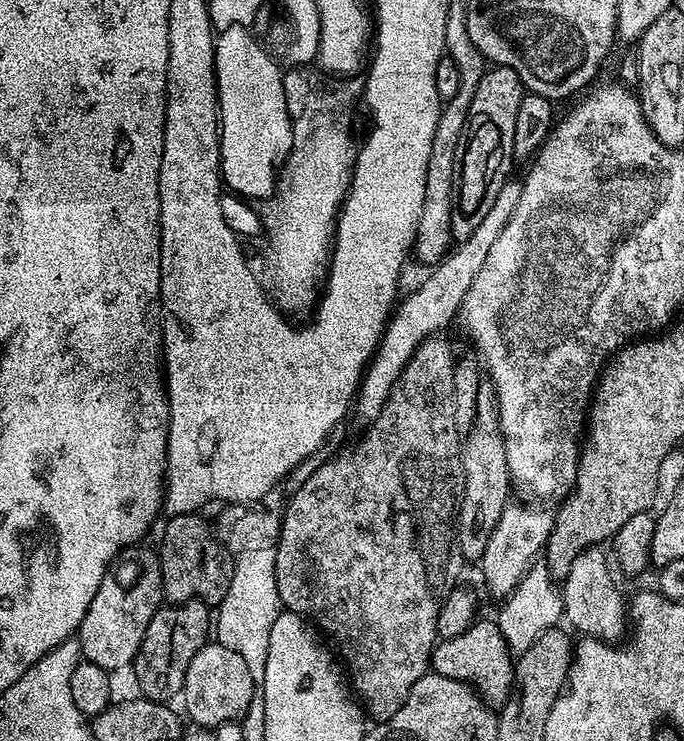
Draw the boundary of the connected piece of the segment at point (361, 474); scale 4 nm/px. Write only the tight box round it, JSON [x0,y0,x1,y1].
[275,334,464,722]

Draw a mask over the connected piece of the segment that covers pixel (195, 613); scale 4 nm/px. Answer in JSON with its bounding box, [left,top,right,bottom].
[131,600,213,702]

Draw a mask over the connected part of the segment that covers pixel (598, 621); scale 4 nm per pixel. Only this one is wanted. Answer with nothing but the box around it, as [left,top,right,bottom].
[562,546,628,642]

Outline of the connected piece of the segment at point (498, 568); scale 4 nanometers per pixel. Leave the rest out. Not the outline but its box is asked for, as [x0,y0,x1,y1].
[478,502,553,597]

